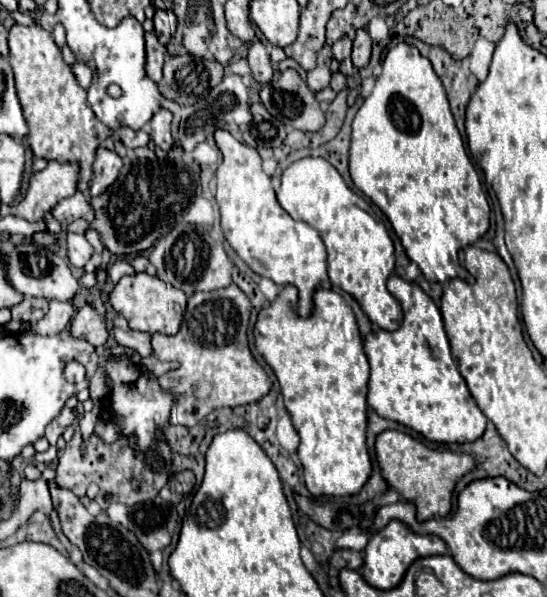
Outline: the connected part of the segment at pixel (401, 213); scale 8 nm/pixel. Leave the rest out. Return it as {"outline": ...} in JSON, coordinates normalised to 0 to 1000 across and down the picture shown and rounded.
{"outline":[[[728,72],[706,89],[698,122],[644,203],[640,296],[651,317],[676,330],[680,340],[687,340],[709,363],[746,430],[771,451],[786,474],[812,474],[841,461],[848,467],[856,461],[856,474],[867,471],[859,457],[837,444],[837,420],[870,407],[892,387],[896,347],[890,323],[852,256],[845,226],[819,179],[812,146],[797,129],[790,106],[771,95],[757,75]]]}

